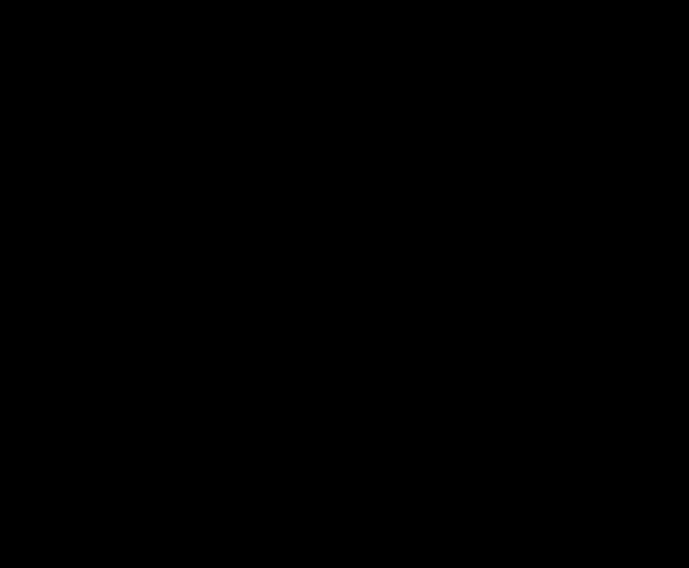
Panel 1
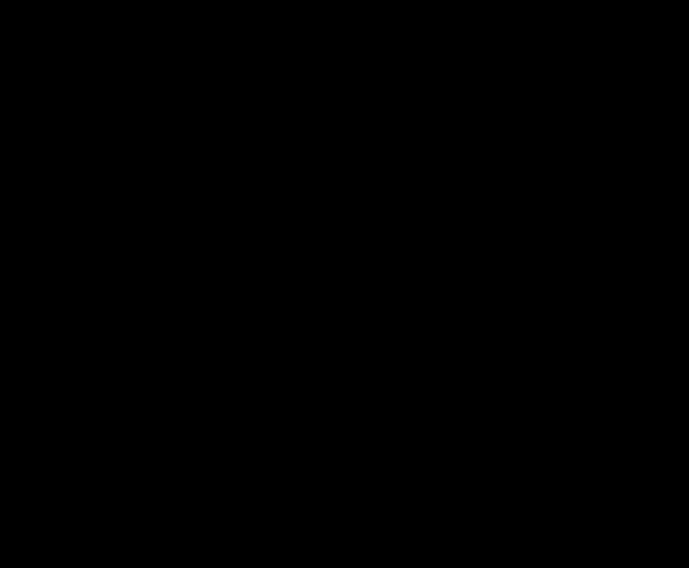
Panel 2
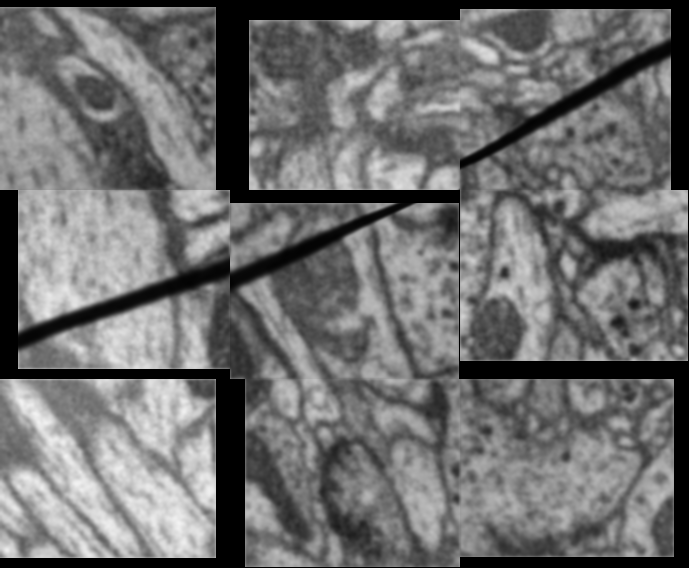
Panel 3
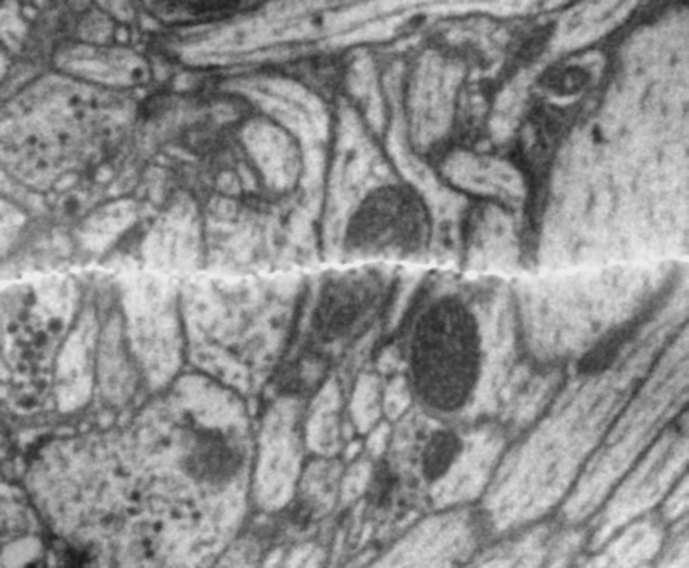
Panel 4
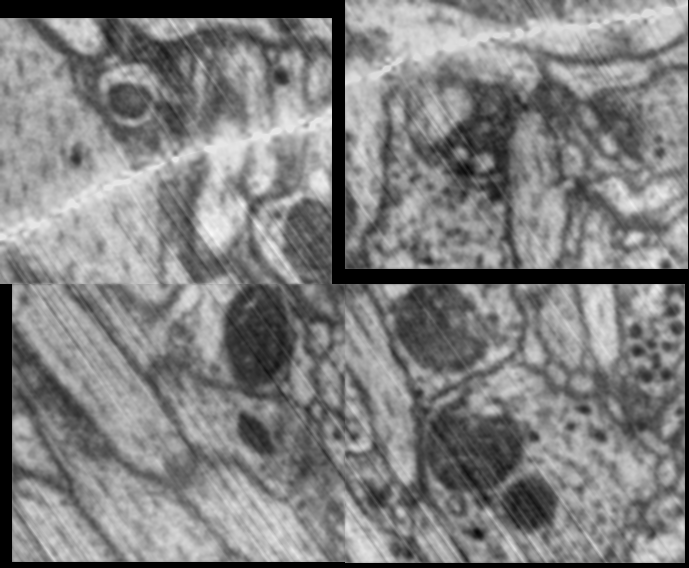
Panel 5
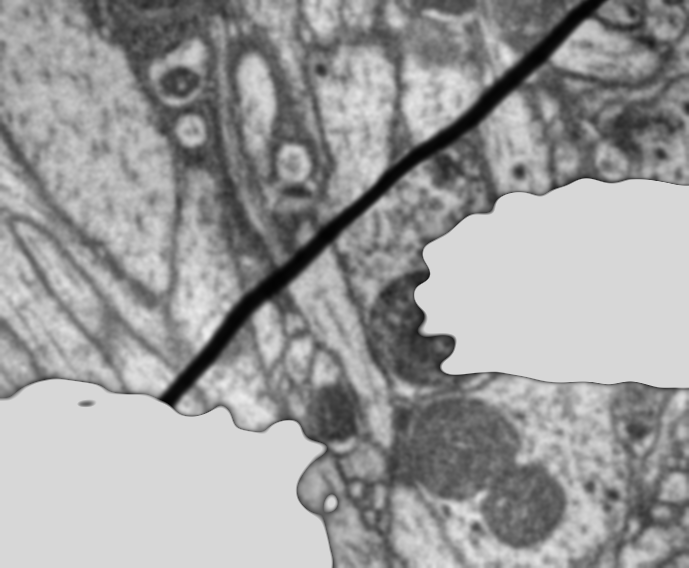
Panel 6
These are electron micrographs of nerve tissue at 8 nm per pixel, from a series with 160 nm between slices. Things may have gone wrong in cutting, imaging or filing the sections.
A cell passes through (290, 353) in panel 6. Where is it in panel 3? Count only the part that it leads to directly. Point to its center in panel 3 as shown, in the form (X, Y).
(320, 406)

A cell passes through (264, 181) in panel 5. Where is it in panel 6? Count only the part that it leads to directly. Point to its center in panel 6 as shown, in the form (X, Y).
(294, 163)

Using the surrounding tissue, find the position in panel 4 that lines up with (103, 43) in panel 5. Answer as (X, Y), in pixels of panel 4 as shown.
(574, 23)

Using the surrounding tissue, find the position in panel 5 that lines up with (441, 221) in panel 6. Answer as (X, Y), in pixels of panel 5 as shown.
(458, 212)

